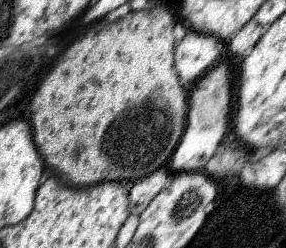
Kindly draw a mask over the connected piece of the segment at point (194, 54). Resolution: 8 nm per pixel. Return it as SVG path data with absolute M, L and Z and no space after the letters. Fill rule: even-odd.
M187 29L186 35L181 41L177 41L174 49L174 66L181 84L187 89L193 86L202 75L205 75L206 71L209 71L217 62L221 61L221 57L225 55L223 51L225 51L225 43L219 38L211 34Z

